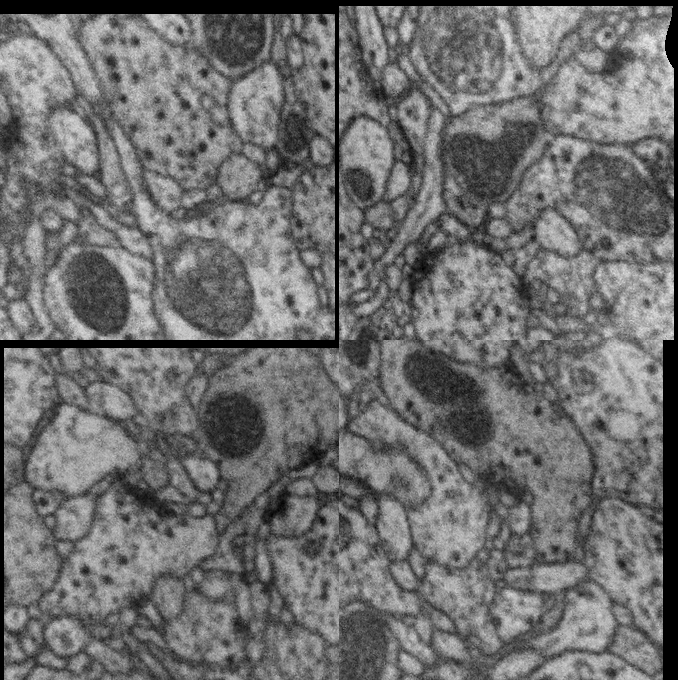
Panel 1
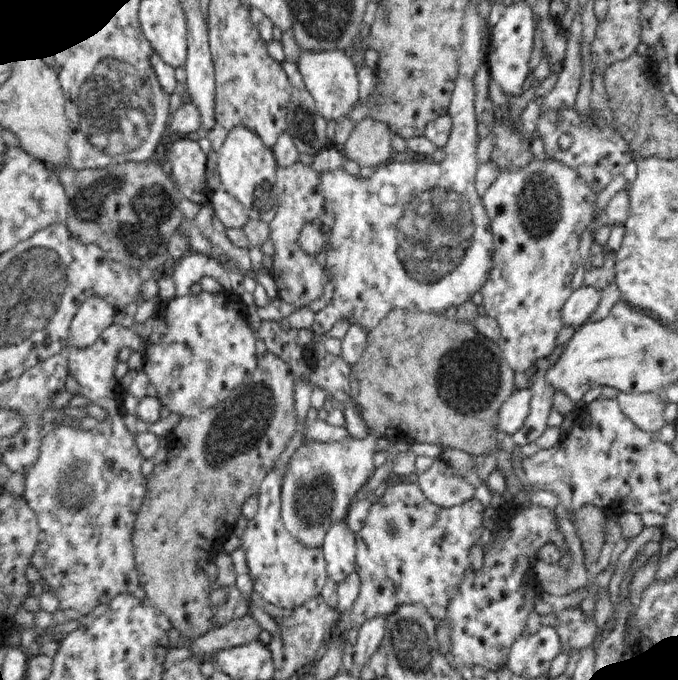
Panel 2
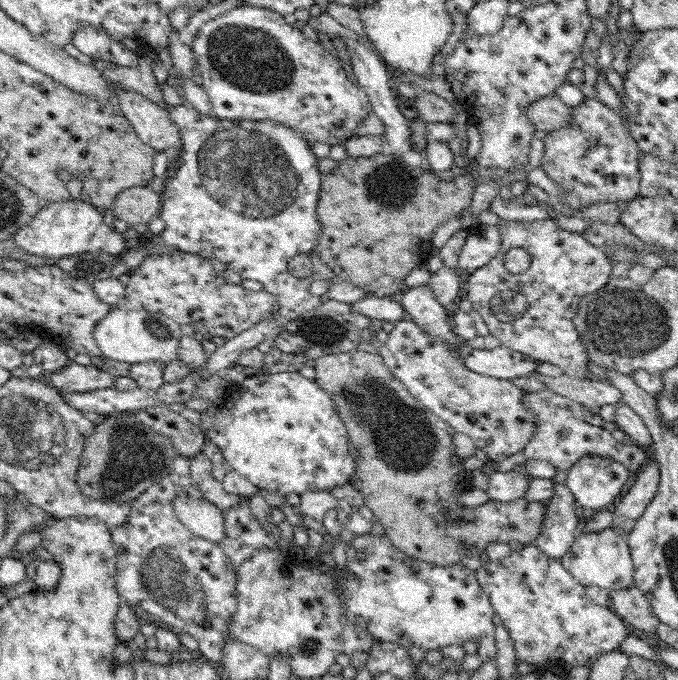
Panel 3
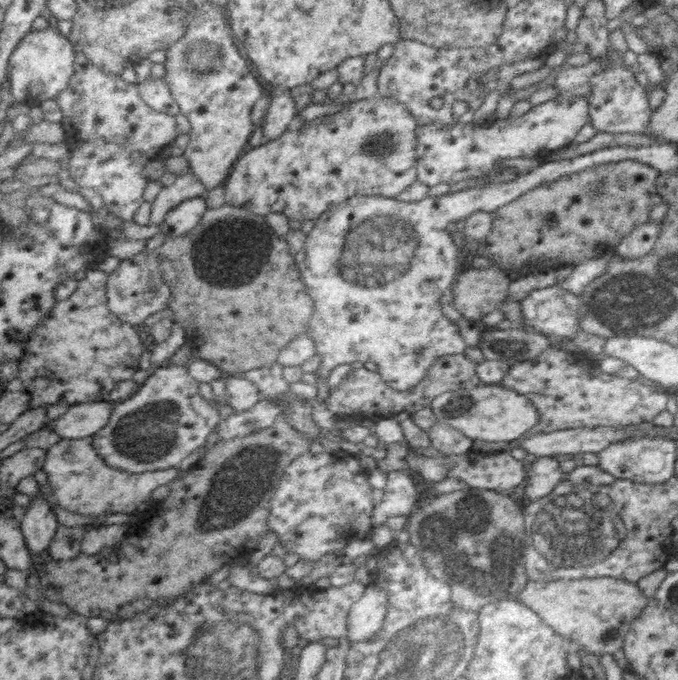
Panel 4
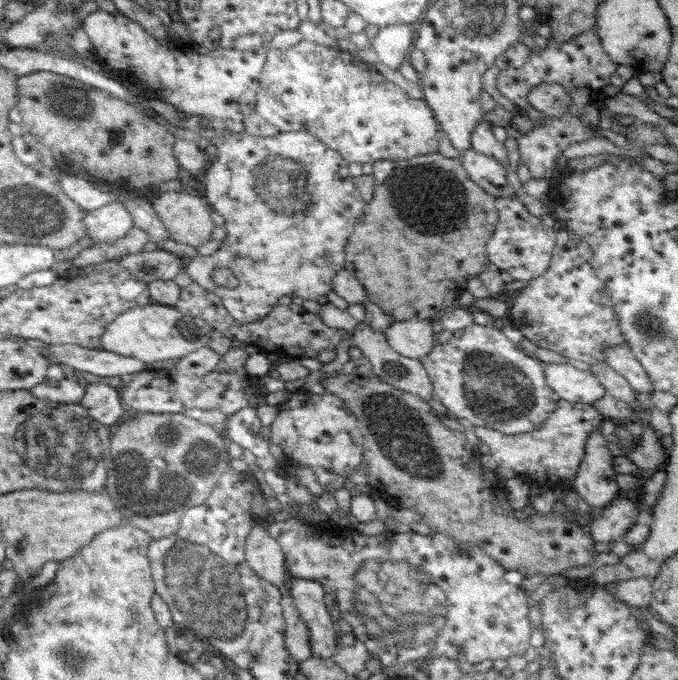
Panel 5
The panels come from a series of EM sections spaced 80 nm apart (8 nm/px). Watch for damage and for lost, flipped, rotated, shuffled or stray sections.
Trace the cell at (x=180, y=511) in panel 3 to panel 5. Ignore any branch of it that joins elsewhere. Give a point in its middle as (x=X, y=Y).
(x=264, y=555)

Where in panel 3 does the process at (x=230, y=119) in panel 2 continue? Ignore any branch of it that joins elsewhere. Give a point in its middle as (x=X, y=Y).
(x=44, y=301)

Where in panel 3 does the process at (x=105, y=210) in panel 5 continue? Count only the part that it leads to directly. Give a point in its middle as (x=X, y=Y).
(x=65, y=229)

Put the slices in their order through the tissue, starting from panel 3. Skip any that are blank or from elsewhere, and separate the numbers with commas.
3, 1, 2, 4, 5

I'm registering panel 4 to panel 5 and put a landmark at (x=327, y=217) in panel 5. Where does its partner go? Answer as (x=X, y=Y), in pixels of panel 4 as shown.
(x=329, y=278)

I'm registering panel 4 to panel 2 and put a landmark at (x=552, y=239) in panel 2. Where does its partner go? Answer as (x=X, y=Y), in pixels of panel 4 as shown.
(x=346, y=138)

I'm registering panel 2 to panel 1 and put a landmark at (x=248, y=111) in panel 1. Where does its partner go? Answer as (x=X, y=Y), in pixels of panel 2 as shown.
(x=335, y=83)

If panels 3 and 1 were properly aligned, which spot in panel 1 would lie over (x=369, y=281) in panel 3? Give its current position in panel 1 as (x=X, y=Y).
(x=328, y=398)

